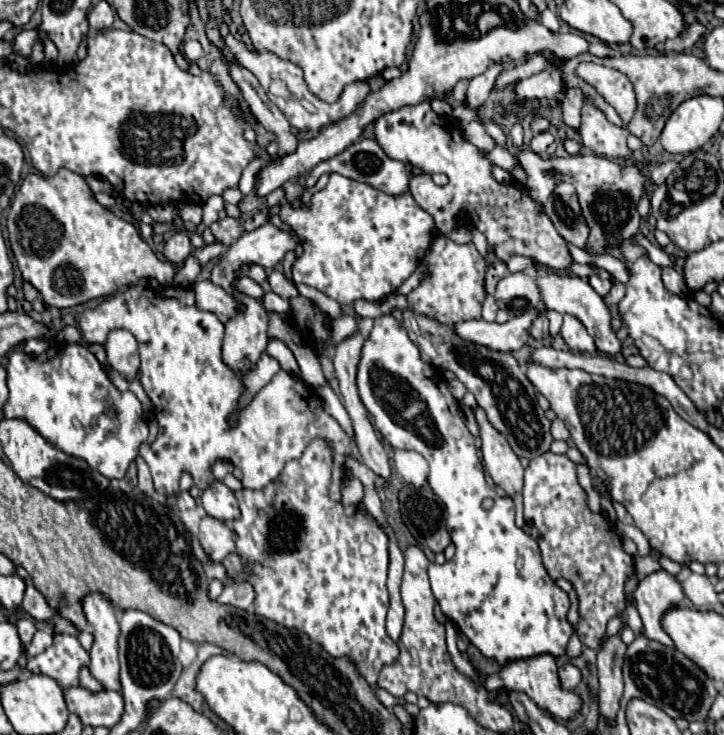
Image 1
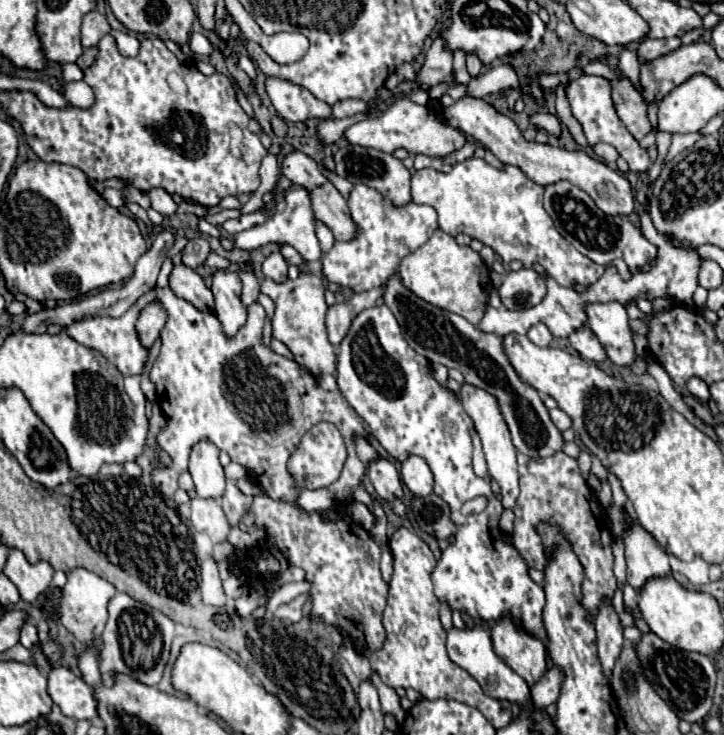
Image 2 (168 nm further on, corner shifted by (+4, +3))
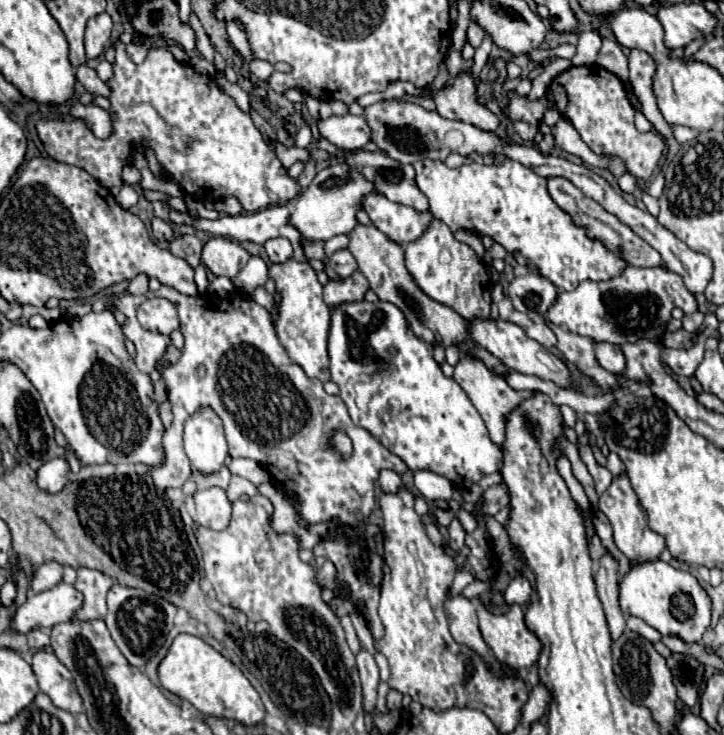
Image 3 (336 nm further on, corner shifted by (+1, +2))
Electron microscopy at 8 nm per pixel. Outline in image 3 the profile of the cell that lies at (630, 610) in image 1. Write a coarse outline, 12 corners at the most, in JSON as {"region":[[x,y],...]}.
{"region":[[609,454],[607,470],[613,476],[623,476],[625,466],[617,454]]}

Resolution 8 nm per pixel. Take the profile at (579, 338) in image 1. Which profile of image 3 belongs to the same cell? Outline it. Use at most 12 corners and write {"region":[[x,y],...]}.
{"region":[[595,342],[597,362],[607,372],[623,374],[619,346]]}

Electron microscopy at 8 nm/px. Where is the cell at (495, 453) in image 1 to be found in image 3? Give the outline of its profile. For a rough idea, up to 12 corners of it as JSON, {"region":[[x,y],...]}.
{"region":[[461,358],[453,380],[503,450],[515,392],[481,360]]}

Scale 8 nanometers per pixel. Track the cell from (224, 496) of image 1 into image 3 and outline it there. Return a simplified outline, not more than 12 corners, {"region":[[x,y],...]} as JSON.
{"region":[[211,408],[185,422],[183,440],[195,472],[223,468],[227,442]]}

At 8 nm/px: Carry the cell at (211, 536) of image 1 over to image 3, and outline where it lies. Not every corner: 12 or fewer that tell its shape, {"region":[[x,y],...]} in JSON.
{"region":[[221,488],[195,492],[195,522],[227,528],[231,502]]}

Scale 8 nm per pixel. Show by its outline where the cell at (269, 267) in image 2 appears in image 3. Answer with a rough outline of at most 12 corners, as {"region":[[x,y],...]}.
{"region":[[285,238],[267,240],[271,264],[283,264],[293,256]]}

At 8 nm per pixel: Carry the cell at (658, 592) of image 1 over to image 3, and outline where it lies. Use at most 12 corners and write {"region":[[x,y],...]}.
{"region":[[627,476],[615,478],[597,508],[631,564],[659,560],[665,538],[647,526]]}

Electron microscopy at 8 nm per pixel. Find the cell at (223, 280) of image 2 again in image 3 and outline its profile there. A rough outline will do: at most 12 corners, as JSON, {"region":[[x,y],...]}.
{"region":[[211,238],[203,262],[233,280],[249,254],[231,238]]}

